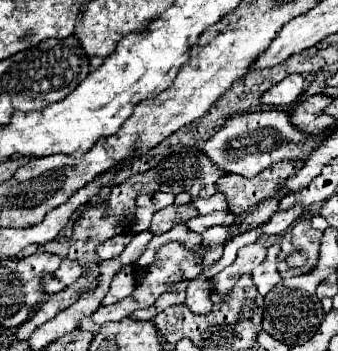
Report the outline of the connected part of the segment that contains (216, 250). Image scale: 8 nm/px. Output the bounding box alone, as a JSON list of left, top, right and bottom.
[201,226,229,277]

